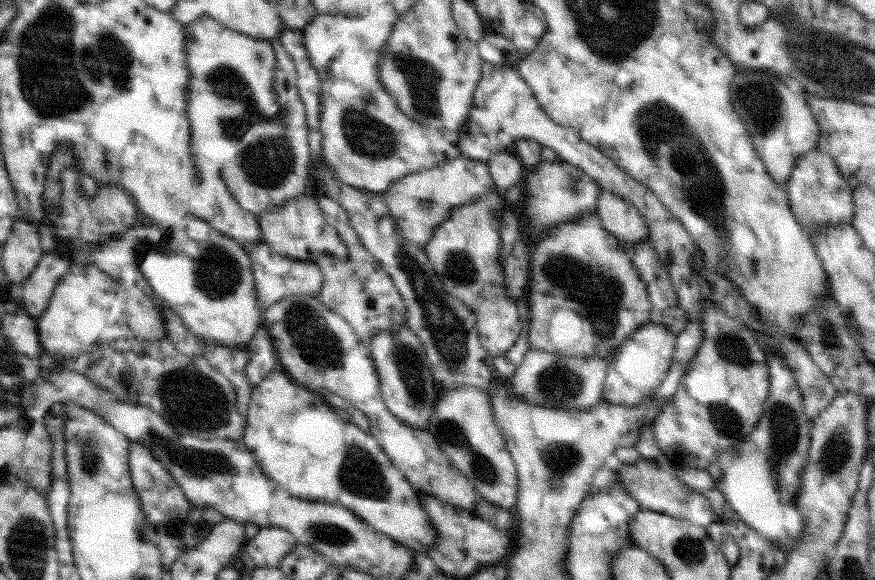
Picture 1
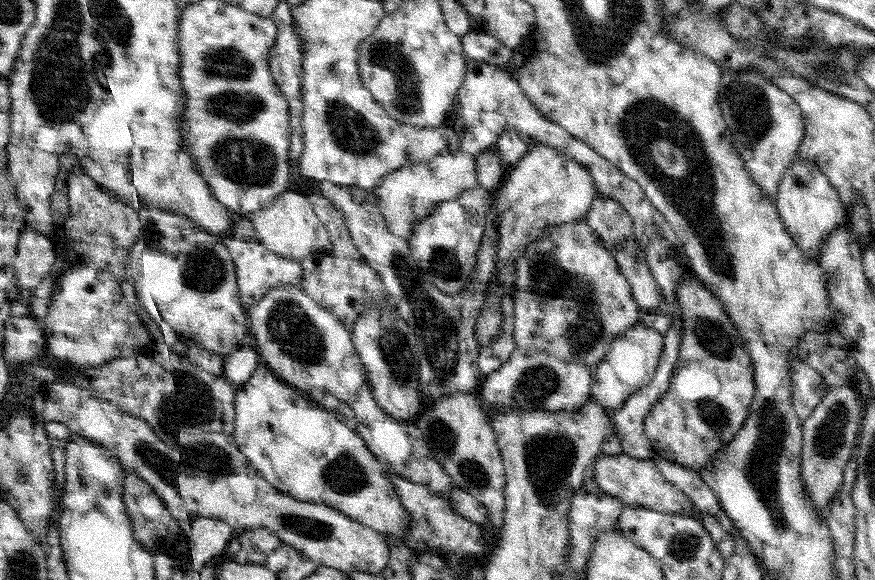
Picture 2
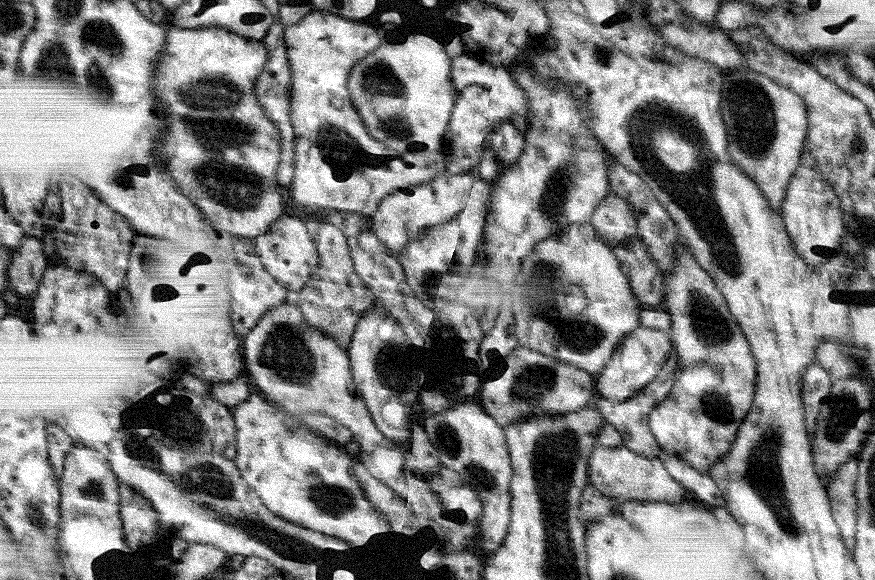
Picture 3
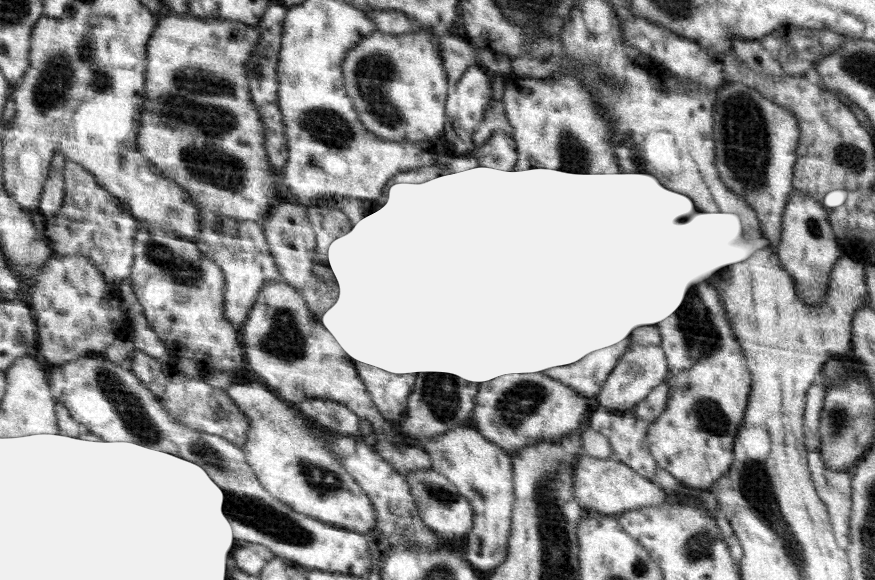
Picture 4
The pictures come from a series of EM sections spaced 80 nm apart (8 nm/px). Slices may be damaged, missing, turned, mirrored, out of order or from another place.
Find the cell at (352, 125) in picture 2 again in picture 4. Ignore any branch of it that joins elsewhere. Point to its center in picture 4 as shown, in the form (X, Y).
(328, 151)

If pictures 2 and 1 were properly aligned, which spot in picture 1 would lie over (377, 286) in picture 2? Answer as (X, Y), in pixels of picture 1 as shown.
(387, 288)

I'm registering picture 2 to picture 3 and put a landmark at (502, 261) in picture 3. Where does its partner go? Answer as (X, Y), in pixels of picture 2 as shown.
(497, 264)

